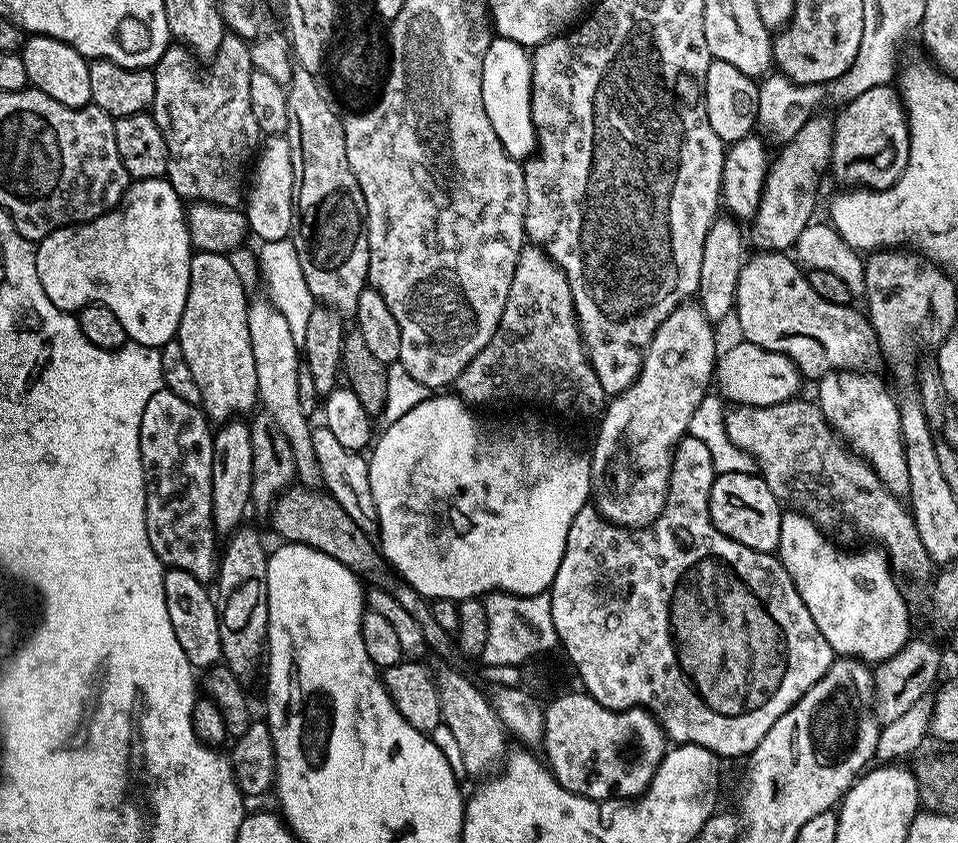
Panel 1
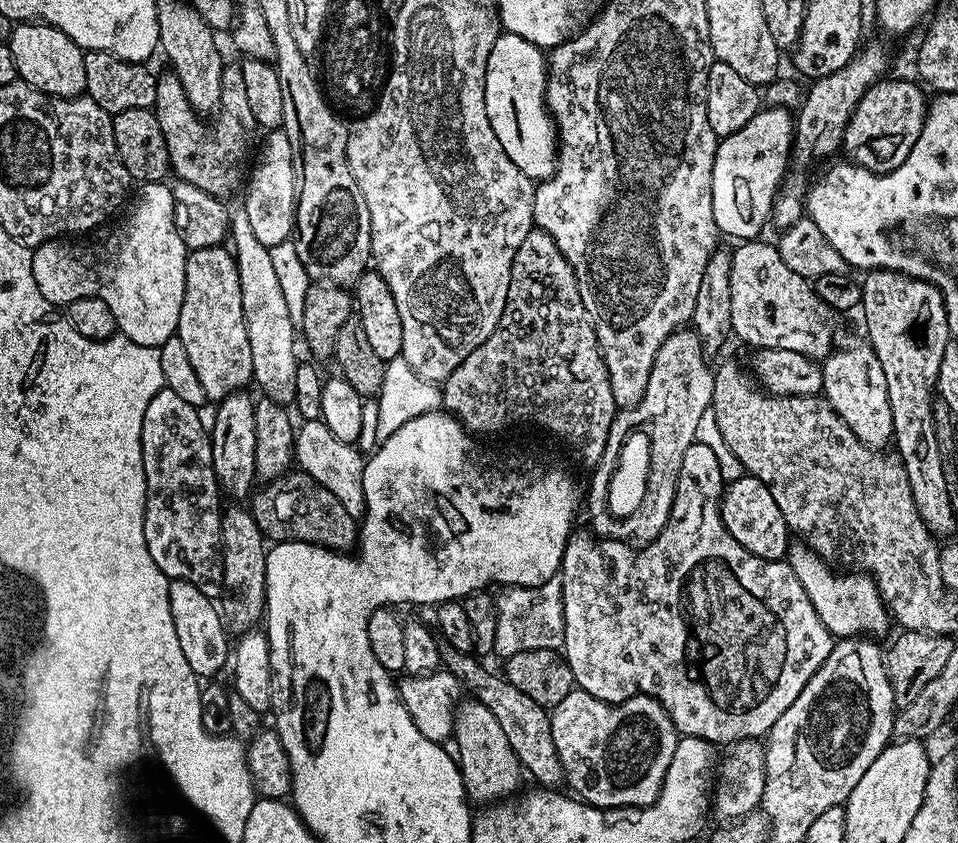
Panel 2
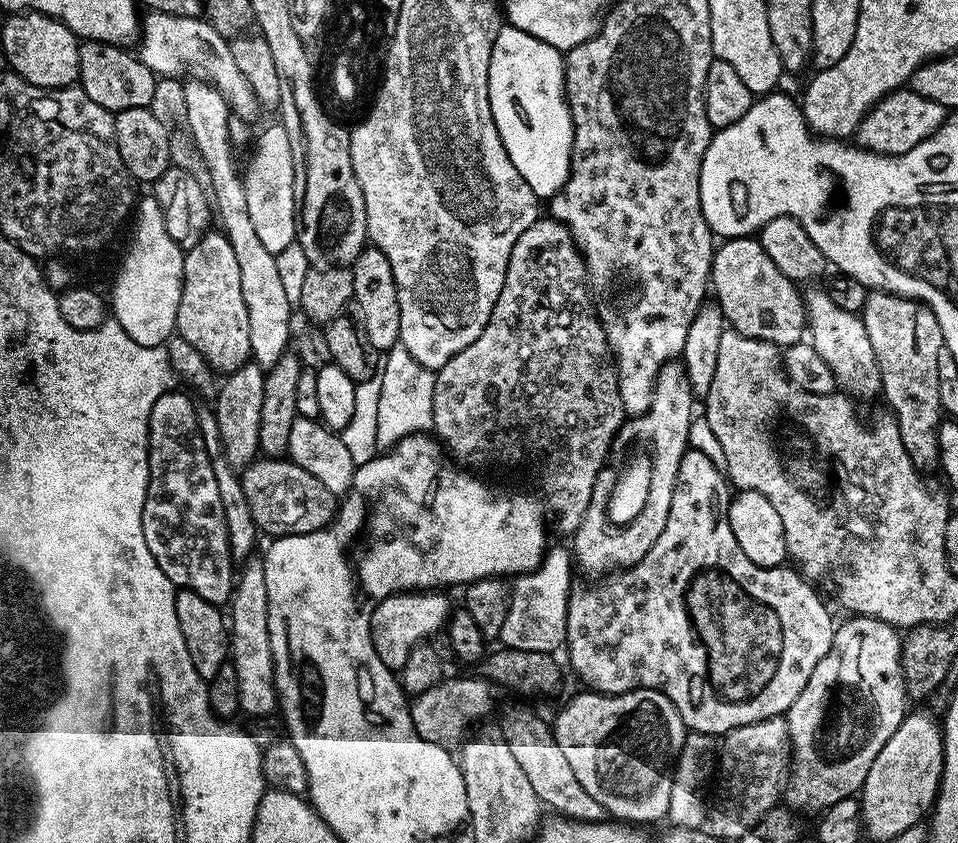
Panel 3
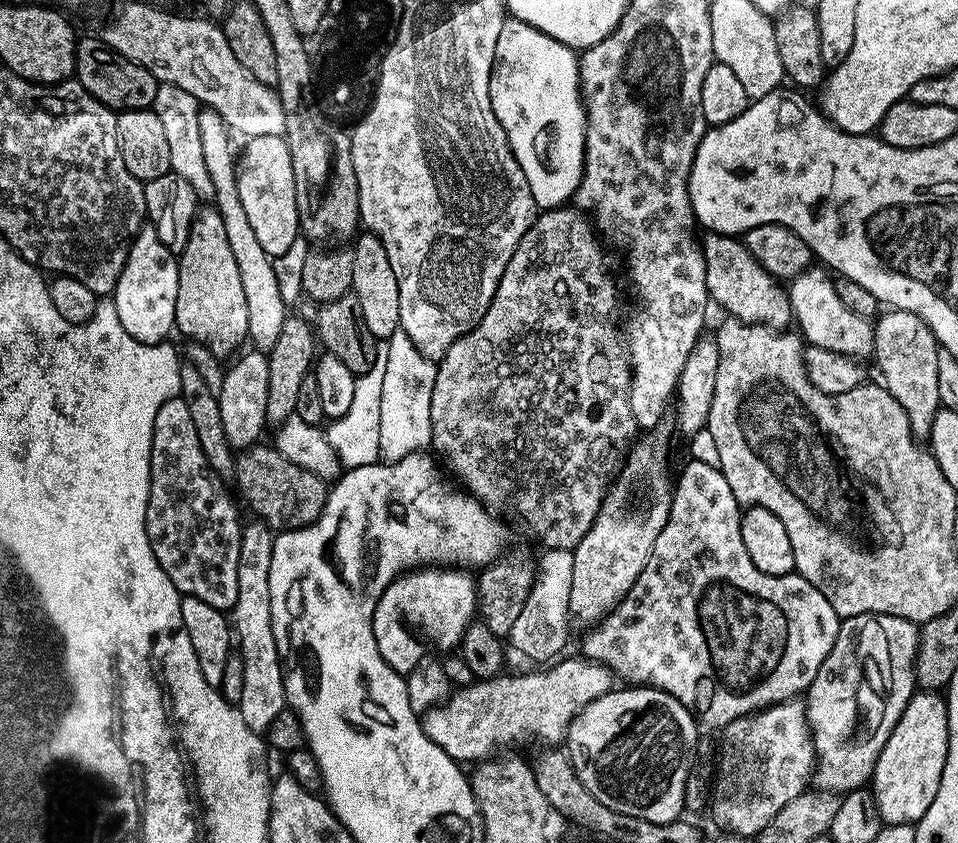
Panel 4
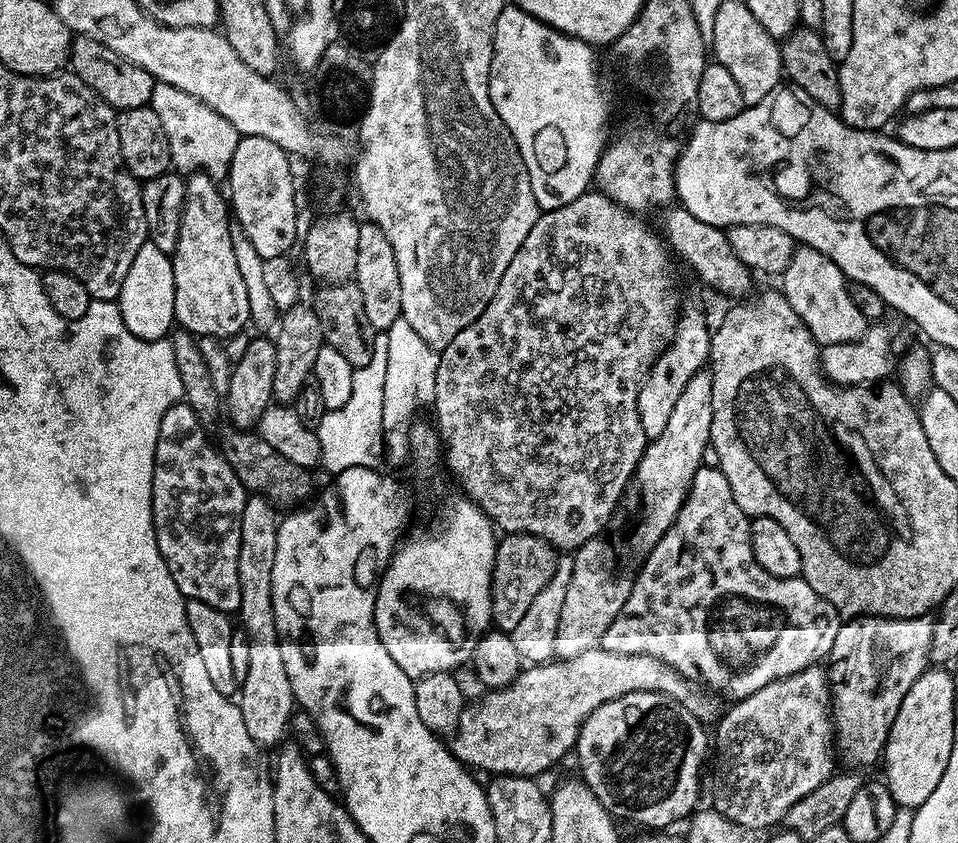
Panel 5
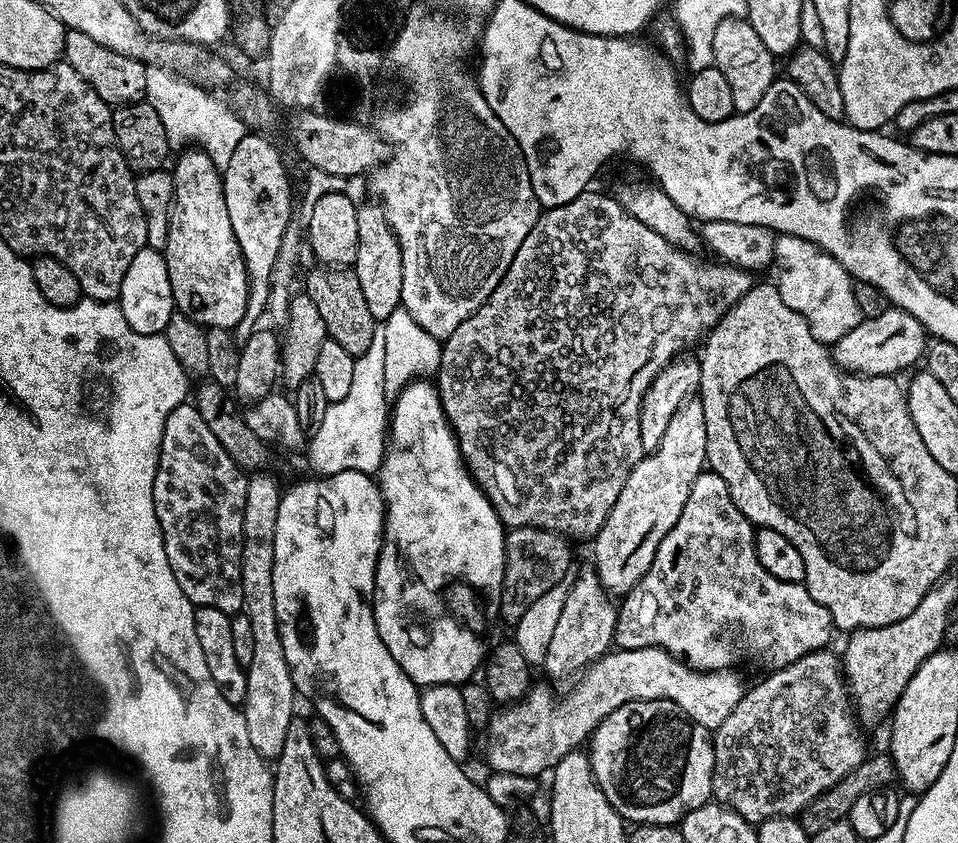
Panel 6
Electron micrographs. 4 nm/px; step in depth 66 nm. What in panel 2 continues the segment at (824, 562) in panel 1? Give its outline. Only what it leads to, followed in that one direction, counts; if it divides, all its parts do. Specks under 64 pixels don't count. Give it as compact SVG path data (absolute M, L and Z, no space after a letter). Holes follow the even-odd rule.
M803 542L789 543L786 563L794 570L798 582L802 582L802 590L806 590L806 594L818 614L818 618L826 625L833 637L860 638L865 634L876 634L872 632L886 631L888 628L888 620L890 624L890 612L884 600L880 597L880 591L876 589L876 581L872 579L871 575L839 576L838 573L831 572L820 560L823 559L817 553L813 552L807 544Z

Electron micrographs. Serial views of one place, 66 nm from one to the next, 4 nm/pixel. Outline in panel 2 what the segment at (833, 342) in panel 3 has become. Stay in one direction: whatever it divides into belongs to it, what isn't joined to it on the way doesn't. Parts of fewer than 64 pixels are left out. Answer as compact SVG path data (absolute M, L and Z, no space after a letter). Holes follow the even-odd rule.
M867 339L844 344L828 353L822 361L824 370L823 399L854 430L854 434L866 446L884 450L893 443L890 399L886 388L886 375L882 372L878 355Z

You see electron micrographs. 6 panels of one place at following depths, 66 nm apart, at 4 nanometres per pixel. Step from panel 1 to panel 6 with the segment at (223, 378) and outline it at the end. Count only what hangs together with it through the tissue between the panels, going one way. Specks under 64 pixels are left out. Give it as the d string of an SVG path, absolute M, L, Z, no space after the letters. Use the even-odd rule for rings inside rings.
M195 146L181 151L177 156L180 157L176 160L176 168L171 169L176 189L172 199L170 234L166 236L166 246L162 249L166 270L169 271L175 311L186 314L206 330L236 330L236 327L244 324L248 305L248 267L244 264L238 238L234 238L234 230L230 226L230 213L226 210L221 169L216 168L207 154Z

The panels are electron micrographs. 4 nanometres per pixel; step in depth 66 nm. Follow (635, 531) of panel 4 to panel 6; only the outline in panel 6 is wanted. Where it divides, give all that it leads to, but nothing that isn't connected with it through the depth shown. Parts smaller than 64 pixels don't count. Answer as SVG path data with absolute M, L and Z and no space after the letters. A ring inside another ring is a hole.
M593 567L582 569L568 587L566 603L562 606L557 628L550 638L549 649L542 665L554 680L566 680L579 675L593 661L607 653L616 634L617 605L609 598Z

